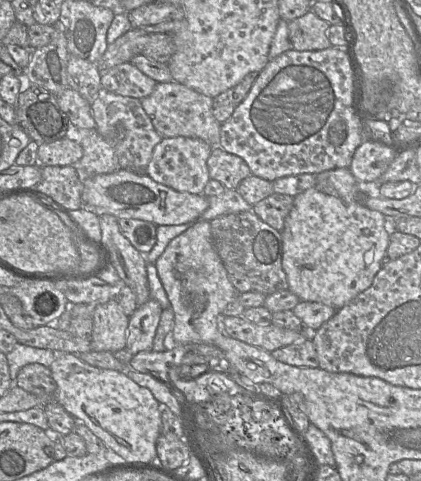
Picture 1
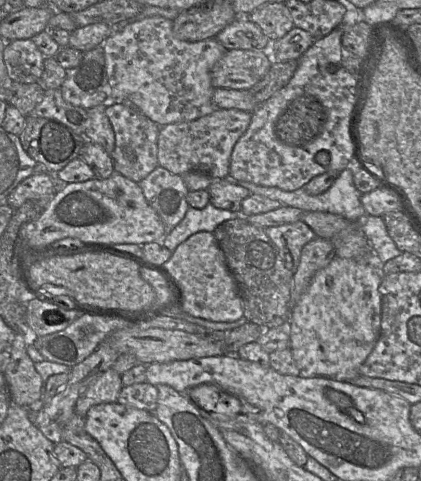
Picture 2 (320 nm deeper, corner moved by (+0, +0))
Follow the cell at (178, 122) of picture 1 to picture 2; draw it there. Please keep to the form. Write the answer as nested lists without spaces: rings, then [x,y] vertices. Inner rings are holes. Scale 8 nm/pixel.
[[[216,108],[198,119],[160,127],[157,152],[159,166],[176,175],[191,171],[205,173],[212,179],[227,178],[233,148],[249,127],[251,119],[252,112]]]

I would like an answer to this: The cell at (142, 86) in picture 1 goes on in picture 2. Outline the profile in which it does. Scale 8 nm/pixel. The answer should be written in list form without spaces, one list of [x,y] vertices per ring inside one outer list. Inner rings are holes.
[[[152,16],[131,23],[121,31],[113,31],[104,41],[103,50],[110,87],[110,97],[105,101],[105,106],[114,103],[127,104],[159,126],[192,121],[217,108],[213,102],[215,88],[211,82],[211,71],[227,50],[215,37],[196,42],[183,41],[173,33],[173,20]]]

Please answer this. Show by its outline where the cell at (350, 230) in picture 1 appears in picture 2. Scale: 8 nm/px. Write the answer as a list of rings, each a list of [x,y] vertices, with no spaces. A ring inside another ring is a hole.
[[[374,253],[372,261],[336,256],[314,275],[289,317],[289,348],[302,376],[351,382],[360,375],[359,368],[373,350],[381,332],[381,280],[382,273],[376,265]]]

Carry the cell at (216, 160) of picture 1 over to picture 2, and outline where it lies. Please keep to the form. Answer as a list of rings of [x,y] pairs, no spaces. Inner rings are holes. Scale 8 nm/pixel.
[[[229,176],[227,178],[213,179],[207,189],[210,195],[210,203],[216,208],[239,212],[242,200],[248,197],[251,192],[229,179]]]

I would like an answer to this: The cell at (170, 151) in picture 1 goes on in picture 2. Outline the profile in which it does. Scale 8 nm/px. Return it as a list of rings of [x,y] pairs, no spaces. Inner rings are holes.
[[[158,166],[138,184],[167,231],[184,218],[189,208],[186,200],[189,190],[182,176]]]

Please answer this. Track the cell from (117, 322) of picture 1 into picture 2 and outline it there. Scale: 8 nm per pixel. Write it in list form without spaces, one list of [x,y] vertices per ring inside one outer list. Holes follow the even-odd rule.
[[[113,368],[103,372],[78,398],[76,414],[85,418],[88,410],[95,405],[116,403],[122,387],[121,375]]]

